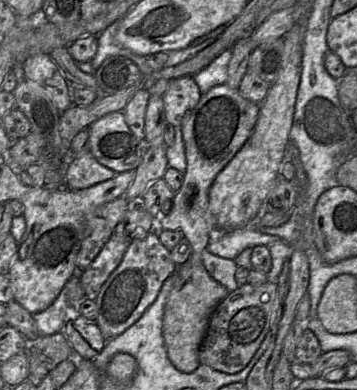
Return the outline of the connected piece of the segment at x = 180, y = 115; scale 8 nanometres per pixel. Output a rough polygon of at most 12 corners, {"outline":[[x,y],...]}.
{"outline":[[193,75],[170,80],[166,122],[181,128],[201,96]]}

